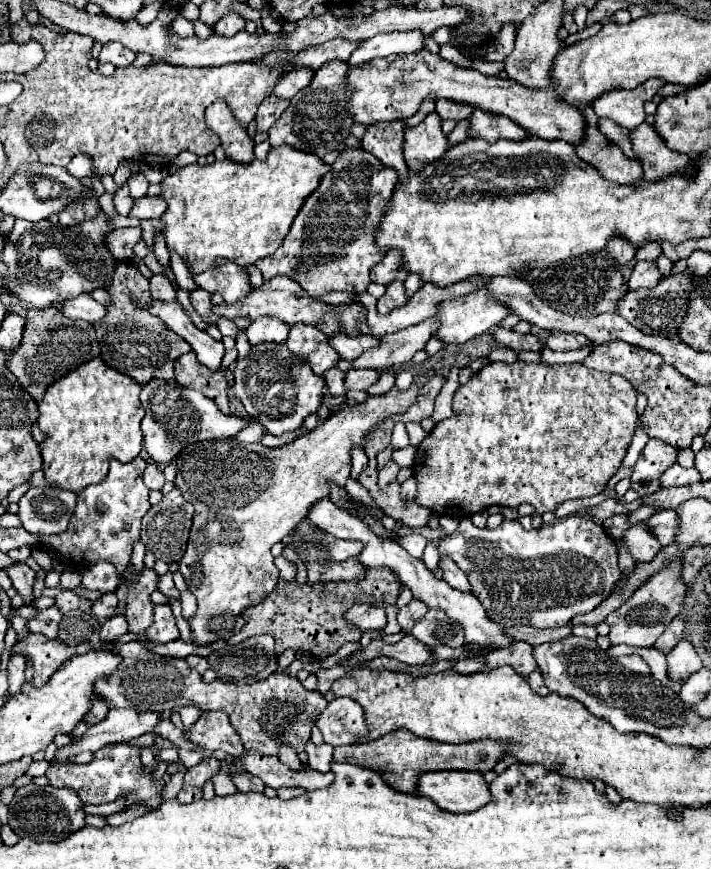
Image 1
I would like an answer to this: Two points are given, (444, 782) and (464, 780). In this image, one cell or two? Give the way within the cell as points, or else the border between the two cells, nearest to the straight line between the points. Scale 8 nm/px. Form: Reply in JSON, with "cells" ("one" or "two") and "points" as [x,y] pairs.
{"cells":"one","points":[[453,788]]}

